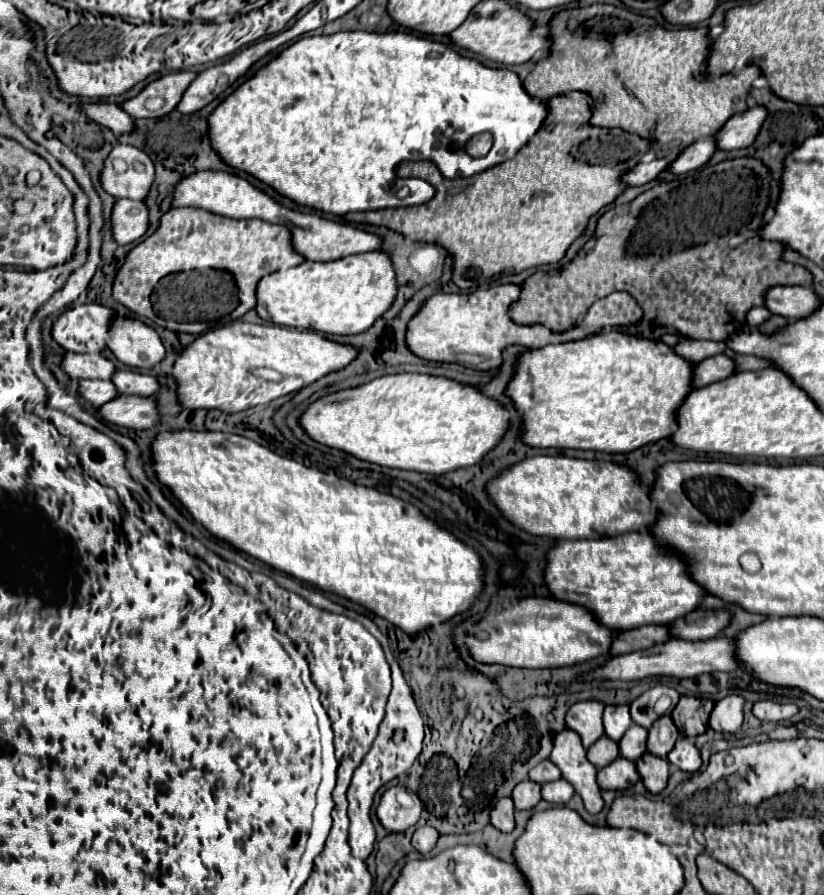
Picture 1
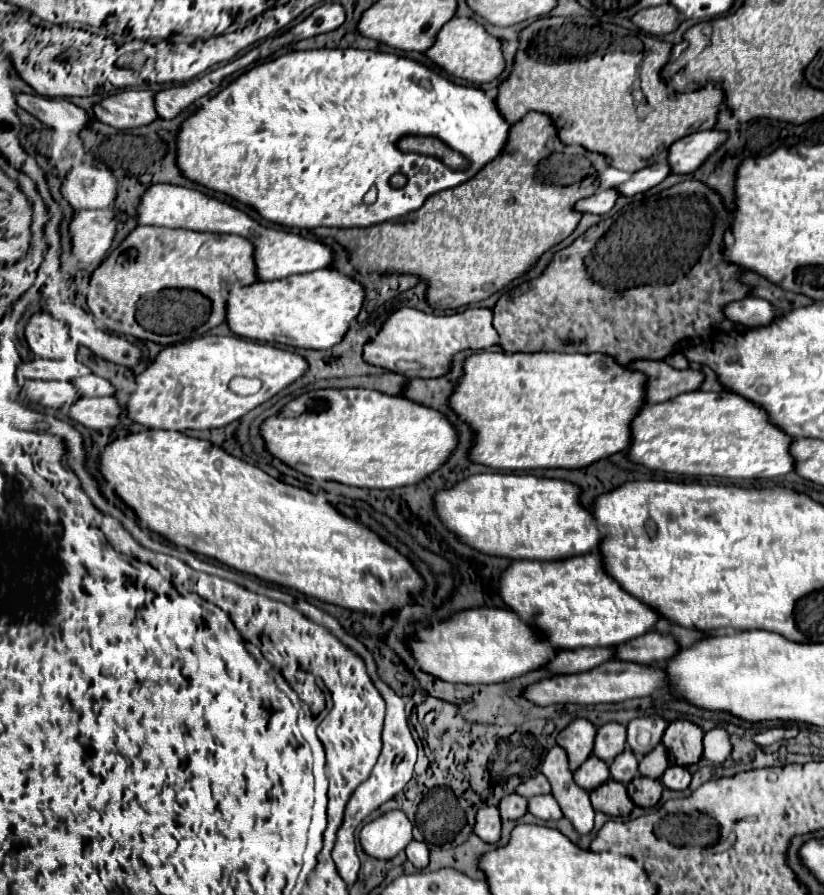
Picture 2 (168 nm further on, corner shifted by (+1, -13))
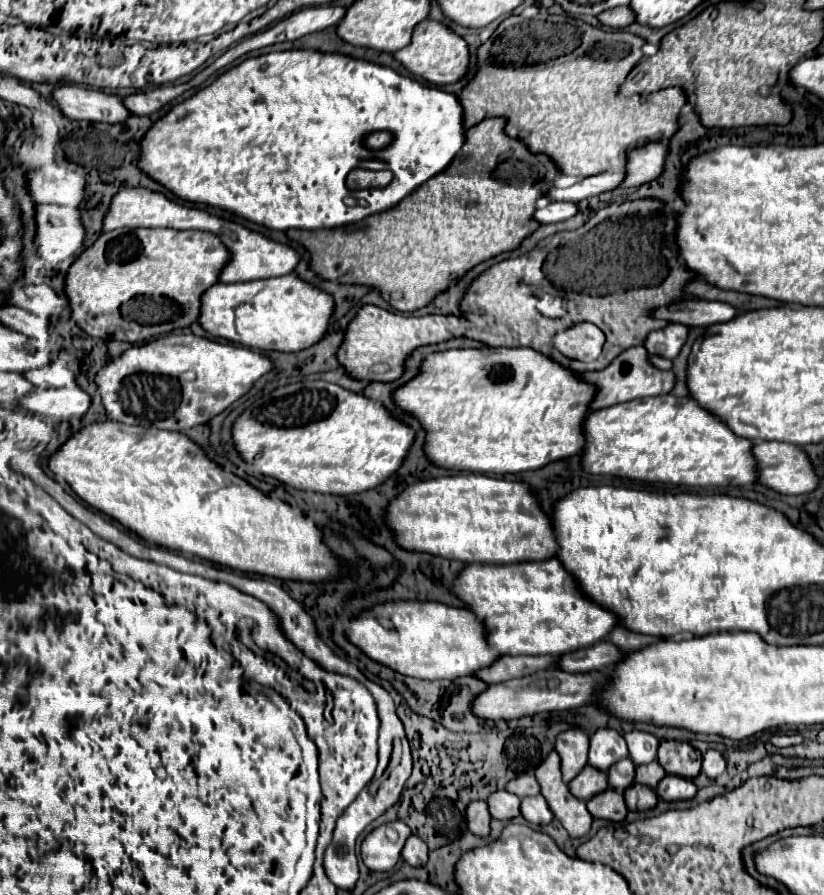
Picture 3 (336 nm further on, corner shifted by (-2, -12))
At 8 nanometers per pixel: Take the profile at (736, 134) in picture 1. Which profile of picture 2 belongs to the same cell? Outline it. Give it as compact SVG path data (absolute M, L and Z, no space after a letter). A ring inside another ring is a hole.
M706 130L688 134L668 148L666 162L672 166L670 174L690 174L694 172L722 142L726 140L724 132Z

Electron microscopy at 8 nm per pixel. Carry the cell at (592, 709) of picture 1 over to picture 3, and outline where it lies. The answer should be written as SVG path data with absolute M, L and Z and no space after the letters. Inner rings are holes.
M567 729L557 737L555 751L561 755L563 781L569 783L587 765L589 735L583 729Z

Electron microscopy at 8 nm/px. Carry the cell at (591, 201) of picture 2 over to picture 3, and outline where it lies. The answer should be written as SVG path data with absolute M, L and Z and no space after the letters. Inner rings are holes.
M551 201L547 207L535 211L535 219L543 225L547 223L559 223L565 219L571 219L573 215L579 213L577 203L565 203L565 201Z

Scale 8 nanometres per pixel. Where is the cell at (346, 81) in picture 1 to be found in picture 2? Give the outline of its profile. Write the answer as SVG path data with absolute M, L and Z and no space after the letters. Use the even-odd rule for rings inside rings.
M322 48L322 50L306 50L306 52L290 52L290 54L282 54L274 60L268 60L264 64L254 66L252 70L244 72L242 76L238 76L234 82L230 82L224 90L220 90L216 96L212 96L208 102L204 102L188 120L184 120L180 124L180 130L176 134L176 164L182 172L184 178L188 178L194 184L200 184L208 190L214 192L222 192L228 194L230 198L254 208L264 220L280 224L280 226L288 226L288 228L316 228L316 226L328 226L328 228L354 228L354 226L372 226L376 222L386 222L392 218L400 218L408 212L418 210L424 200L440 190L446 188L454 188L456 184L466 182L468 178L474 176L474 172L482 170L484 164L488 164L490 160L494 160L502 148L504 148L504 140L508 138L508 128L510 124L498 114L494 98L486 96L482 90L472 88L472 86L460 86L460 84L452 84L446 78L442 78L438 72L408 60L408 58L398 58L394 54L384 54L384 52L366 52L366 50L330 50L330 48ZM402 134L422 134L422 136L434 136L438 140L442 140L448 148L452 148L454 152L460 152L466 160L468 166L464 170L452 170L448 168L442 160L432 158L432 156L424 156L424 154L414 154L414 152L400 152L396 148L396 140ZM394 172L402 172L408 182L404 188L392 188L388 184L388 178ZM370 186L376 186L378 190L378 200L372 206L366 206L362 202L362 196L368 192Z

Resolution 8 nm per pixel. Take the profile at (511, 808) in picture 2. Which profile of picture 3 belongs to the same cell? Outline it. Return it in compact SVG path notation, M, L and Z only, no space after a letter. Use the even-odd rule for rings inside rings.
M495 791L487 799L489 813L491 813L493 819L513 819L513 817L517 817L521 813L519 803L521 803L521 799L513 793L509 793L509 791Z

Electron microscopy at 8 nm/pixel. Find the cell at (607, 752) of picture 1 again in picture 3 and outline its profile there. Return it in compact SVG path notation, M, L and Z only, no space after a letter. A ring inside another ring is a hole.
M585 767L571 783L569 783L569 789L575 797L583 799L583 801L589 801L593 795L605 791L609 787L607 783L607 773L595 769L595 767Z

